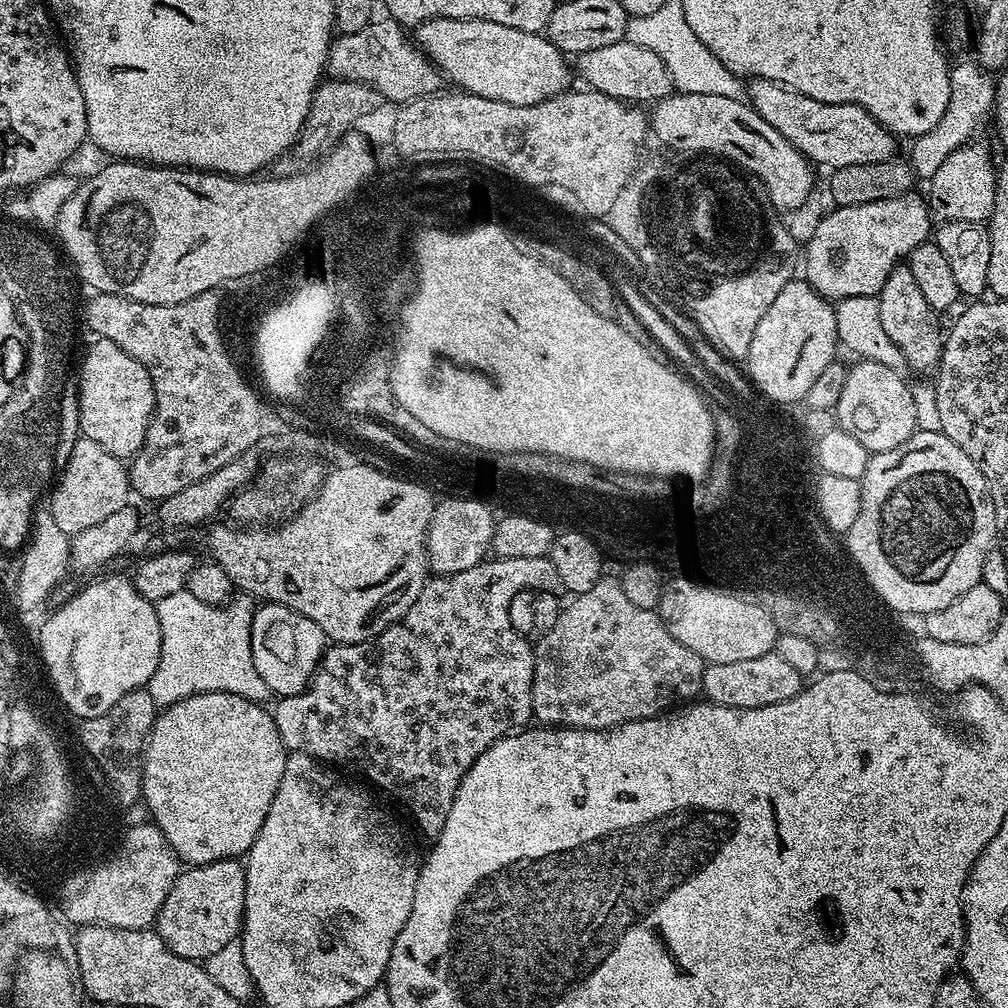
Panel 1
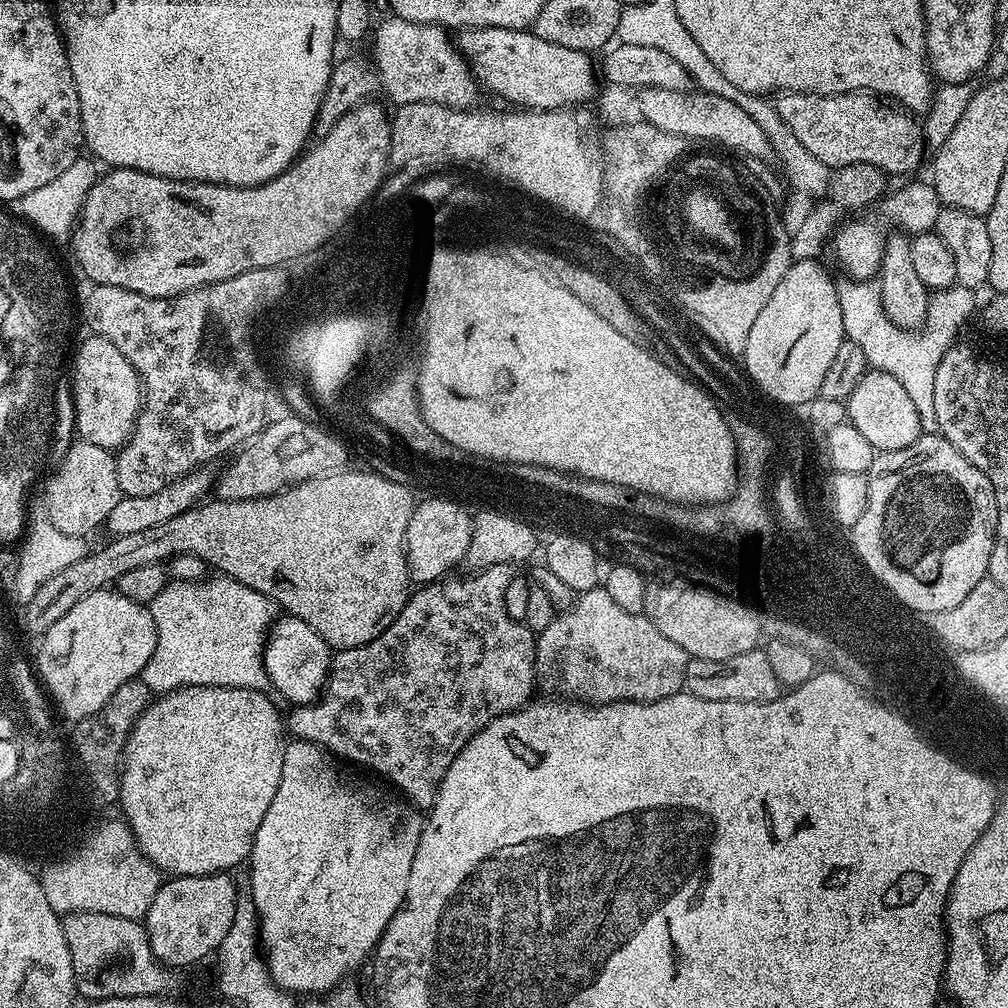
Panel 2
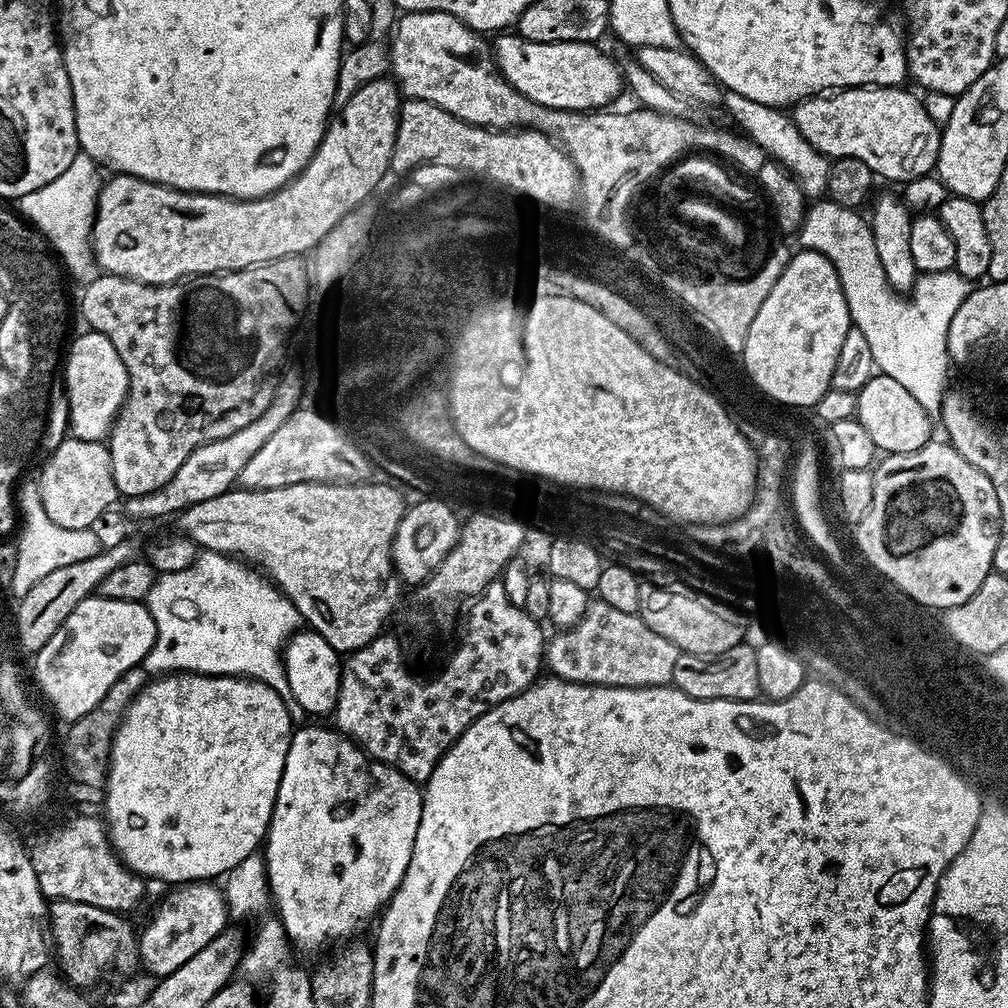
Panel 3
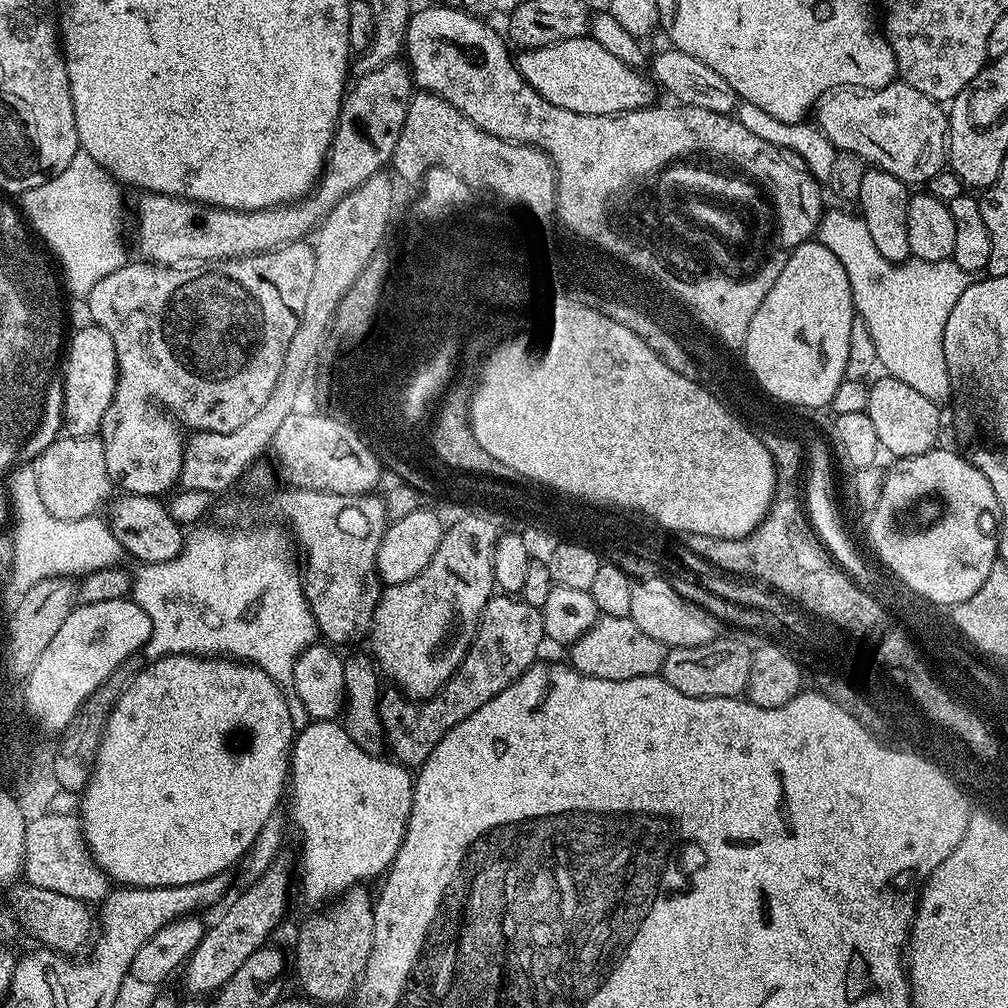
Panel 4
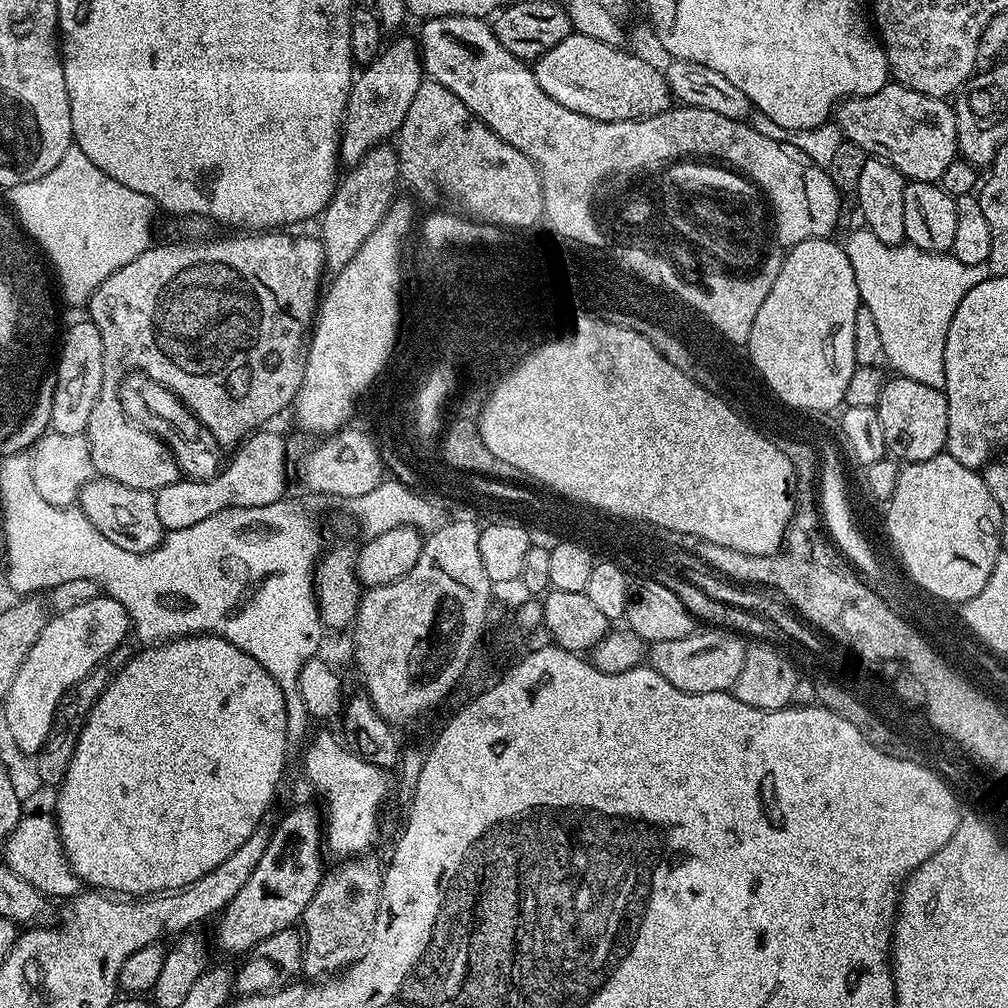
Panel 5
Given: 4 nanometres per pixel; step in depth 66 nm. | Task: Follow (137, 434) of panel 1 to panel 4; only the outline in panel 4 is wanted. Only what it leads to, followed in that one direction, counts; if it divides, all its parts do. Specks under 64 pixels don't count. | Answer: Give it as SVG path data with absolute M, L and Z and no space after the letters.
M85 323L85 328L80 328L76 333L69 335L66 340L66 351L62 356L62 371L64 373L64 426L63 431L70 436L94 436L99 433L100 423L106 414L107 407L114 398L114 390L116 389L116 378L118 369L116 367L116 351L114 350L114 338L110 338L110 334L106 334L106 330L102 330L97 324Z

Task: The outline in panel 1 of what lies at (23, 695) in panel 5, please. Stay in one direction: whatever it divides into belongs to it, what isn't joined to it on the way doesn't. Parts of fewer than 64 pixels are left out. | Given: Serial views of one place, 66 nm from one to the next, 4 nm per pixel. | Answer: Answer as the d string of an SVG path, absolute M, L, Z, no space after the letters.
M127 575L104 576L77 591L55 611L38 628L38 634L44 641L44 656L52 664L56 685L76 717L89 720L106 714L122 694L145 687L158 670L162 634L156 606L138 594Z

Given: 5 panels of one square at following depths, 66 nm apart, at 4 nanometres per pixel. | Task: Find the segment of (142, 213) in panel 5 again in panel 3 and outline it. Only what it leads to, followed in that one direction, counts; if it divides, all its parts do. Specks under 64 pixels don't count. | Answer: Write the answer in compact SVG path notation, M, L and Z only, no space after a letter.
M79 151L74 162L70 162L54 182L20 197L18 201L23 219L48 241L63 267L69 273L72 271L80 282L95 277L98 272L92 255L92 224L96 220L96 203L102 187L100 172L98 165L86 153Z

